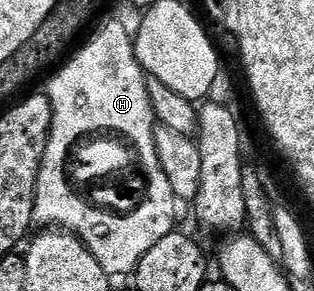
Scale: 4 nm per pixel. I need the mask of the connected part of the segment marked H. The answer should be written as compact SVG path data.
M111 21L64 67L45 89L51 101L51 130L35 188L35 219L39 227L54 227L81 238L109 275L134 274L145 251L176 228L177 198L165 171L158 169L155 150L157 122L149 103L148 74L135 58L132 30Z

